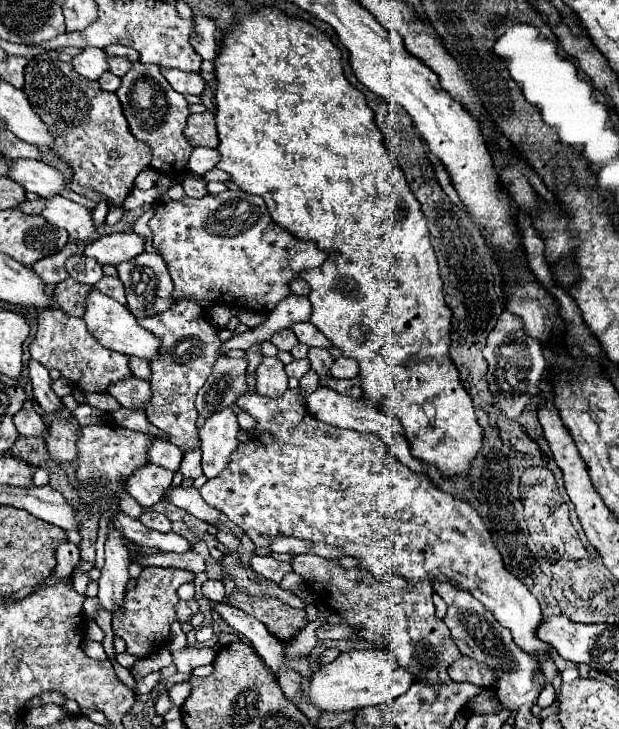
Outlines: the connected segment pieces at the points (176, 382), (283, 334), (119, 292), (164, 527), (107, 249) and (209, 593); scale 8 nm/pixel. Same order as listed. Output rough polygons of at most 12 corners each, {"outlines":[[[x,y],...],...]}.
{"outlines":[[[192,301],[138,325],[160,339],[148,421],[198,449],[196,393],[220,349]],[[280,329],[272,341],[280,351],[290,351],[298,343],[292,329]],[[104,275],[94,287],[126,305],[124,285],[118,277]],[[156,511],[140,517],[148,529],[168,533],[172,521]],[[134,231],[112,233],[86,245],[100,265],[118,265],[144,253]],[[206,581],[204,597],[214,603],[224,601],[224,583]]]}

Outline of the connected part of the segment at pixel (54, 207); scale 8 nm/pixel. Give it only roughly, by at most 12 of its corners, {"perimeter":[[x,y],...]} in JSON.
{"perimeter":[[62,195],[46,197],[40,215],[84,241],[96,233],[92,213]]}

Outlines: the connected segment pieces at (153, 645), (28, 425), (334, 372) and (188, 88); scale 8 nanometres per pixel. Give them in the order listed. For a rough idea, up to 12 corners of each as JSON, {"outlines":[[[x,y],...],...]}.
{"outlines":[[[144,567],[112,617],[138,659],[166,645],[184,569]],[[20,409],[14,425],[20,435],[44,437],[44,419],[34,409]],[[348,357],[332,363],[330,375],[336,379],[354,379],[358,363]],[[162,67],[174,91],[182,95],[202,95],[200,73]]]}

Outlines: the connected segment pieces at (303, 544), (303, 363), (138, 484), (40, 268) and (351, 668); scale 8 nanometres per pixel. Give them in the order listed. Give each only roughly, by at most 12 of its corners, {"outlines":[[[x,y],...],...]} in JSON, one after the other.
{"outlines":[[[272,537],[272,553],[308,553],[310,541]],[[294,359],[286,375],[300,379],[310,371],[308,359]],[[148,463],[130,477],[128,493],[152,507],[172,485],[172,471]],[[68,243],[62,251],[34,263],[32,269],[46,285],[68,277],[64,261],[78,247]],[[386,649],[340,653],[304,685],[318,711],[386,703],[414,679]]]}

